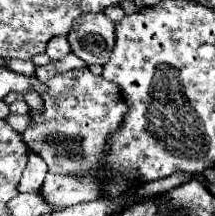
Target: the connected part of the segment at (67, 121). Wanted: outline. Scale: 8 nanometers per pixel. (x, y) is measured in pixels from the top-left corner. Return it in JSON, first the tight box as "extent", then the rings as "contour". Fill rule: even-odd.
{"extent":[19,67,127,175],"contour":[[[89,67],[59,73],[45,85],[45,111],[31,115],[31,125],[19,133],[27,149],[43,157],[51,173],[89,175],[109,169],[103,161],[103,153],[107,153],[107,137],[121,129],[127,113],[127,103],[119,85],[105,81],[103,77],[95,77]]]}

